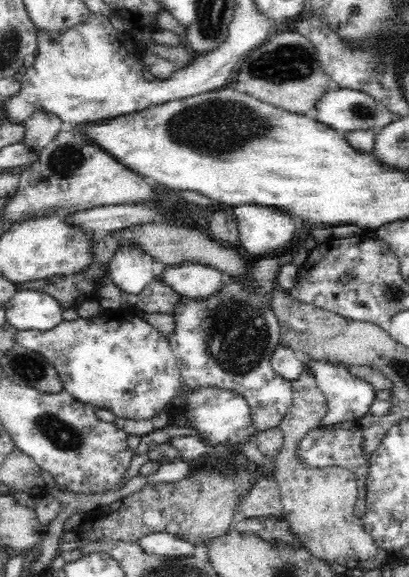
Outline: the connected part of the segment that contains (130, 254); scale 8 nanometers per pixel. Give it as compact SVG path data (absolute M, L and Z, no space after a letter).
M124 238L124 242L116 244L108 269L111 280L123 292L138 294L152 280L156 266L157 260L149 252L137 242Z

